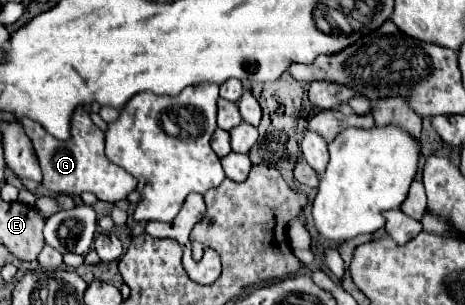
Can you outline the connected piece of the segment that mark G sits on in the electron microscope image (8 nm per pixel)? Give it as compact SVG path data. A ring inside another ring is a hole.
M81 107L73 113L71 119L71 139L59 141L51 137L41 125L35 125L35 121L23 121L23 129L33 141L41 171L43 171L43 187L51 193L65 193L65 195L81 195L83 191L95 193L101 201L117 203L119 199L125 199L135 189L135 177L129 175L119 165L111 163L103 149L105 149L105 135L103 131L91 121L89 113Z

